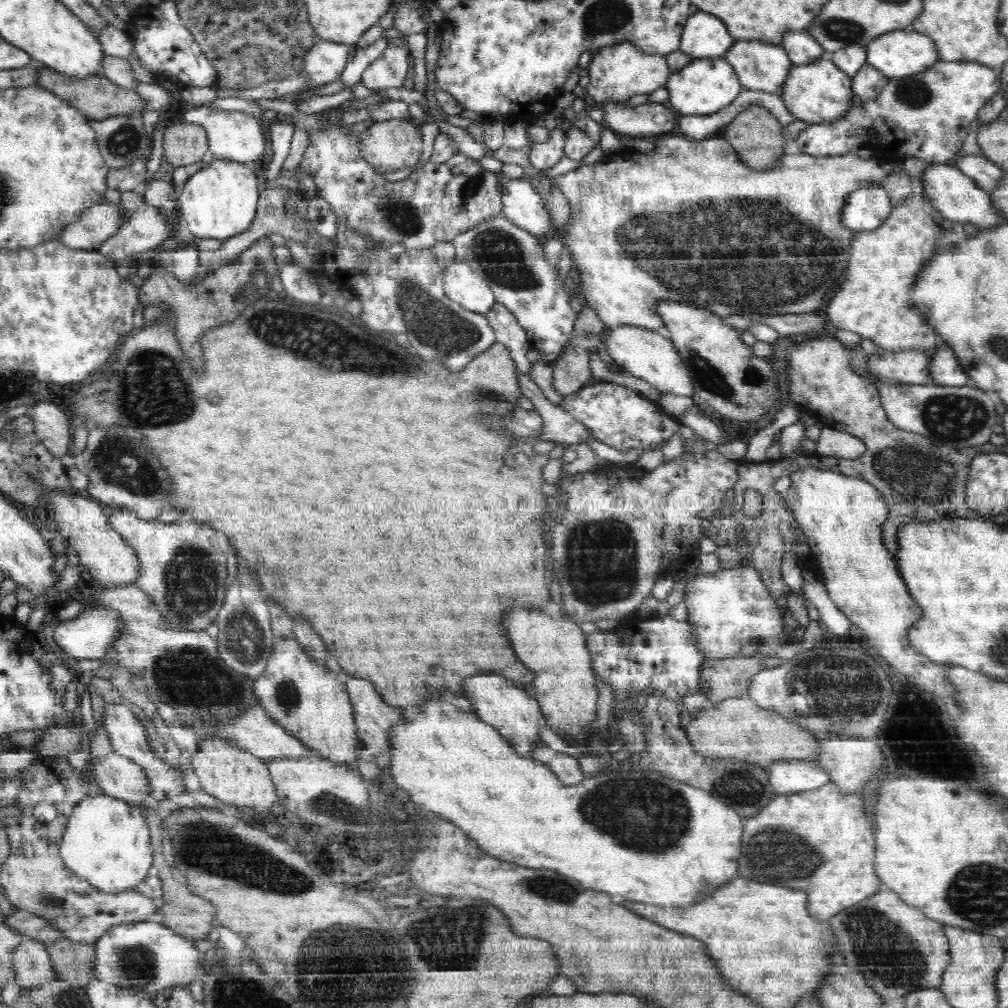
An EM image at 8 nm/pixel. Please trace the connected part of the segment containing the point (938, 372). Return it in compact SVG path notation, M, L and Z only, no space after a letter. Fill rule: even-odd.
M950 348L932 352L929 362L929 372L932 373L932 383L938 386L966 386L972 384L970 377L961 369Z

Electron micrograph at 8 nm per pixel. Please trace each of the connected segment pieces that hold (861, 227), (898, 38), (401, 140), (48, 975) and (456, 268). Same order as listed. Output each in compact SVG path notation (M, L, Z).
M882 184L868 185L848 196L842 212L842 224L856 233L870 232L889 218L893 208Z
M898 29L876 37L866 47L866 63L882 71L888 79L908 78L914 74L922 74L932 69L940 61L937 55L937 45L929 35L918 31Z
M392 119L375 122L362 132L362 158L365 158L376 170L396 172L416 165L423 153L421 127L406 119Z
M34 939L22 940L13 952L15 981L24 989L38 987L56 978L48 945Z
M455 260L443 269L446 296L472 312L487 314L496 299L488 283L468 264Z

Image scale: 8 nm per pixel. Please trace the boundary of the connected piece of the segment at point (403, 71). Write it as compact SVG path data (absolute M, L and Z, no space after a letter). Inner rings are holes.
M400 38L389 39L382 56L363 73L361 82L367 89L375 92L389 88L404 88L404 80L412 70L408 56L407 42L402 42Z

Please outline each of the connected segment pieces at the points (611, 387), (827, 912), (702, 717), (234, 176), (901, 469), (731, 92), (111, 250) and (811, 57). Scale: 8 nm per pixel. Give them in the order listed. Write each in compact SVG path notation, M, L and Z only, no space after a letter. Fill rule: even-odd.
M614 383L584 385L566 396L558 405L589 430L590 439L600 440L602 444L608 444L622 452L630 448L639 448L642 452L656 452L662 442L668 442L678 432L680 425L678 420L664 413L654 401L642 397L628 387Z
M833 782L814 790L775 795L760 813L743 822L741 848L744 852L738 874L756 882L778 882L778 886L798 886L798 890L806 890L809 914L827 920L881 888L874 866L877 842L868 822L870 818L864 812L864 802L858 793L842 794Z
M748 696L726 698L712 705L706 711L700 711L687 726L686 732L693 749L706 758L736 758L740 762L748 762L756 766L767 768L776 761L788 761L790 759L812 760L821 752L820 740L804 726L798 726L796 722L790 722L785 715L778 714L776 710L764 710L760 708Z
M208 156L178 193L180 214L194 237L224 241L244 232L258 213L260 189L252 164Z
M833 333L820 334L819 337L803 342L796 340L796 343L786 348L786 352L790 366L787 373L787 398L790 402L823 426L849 432L864 442L866 450L858 458L860 466L854 462L844 463L843 469L846 470L846 475L875 486L878 493L884 497L884 502L890 510L890 518L885 520L881 528L886 547L893 549L896 546L896 530L900 530L902 525L978 516L978 512L972 512L965 501L969 464L975 456L994 452L997 447L986 442L976 447L936 448L930 444L930 440L918 436L915 432L894 426L888 420L878 388L856 371L851 363L850 352ZM934 496L938 496L938 500L934 500ZM916 498L920 498L922 504L912 504L916 502ZM930 498L936 504L930 504Z
M724 57L694 59L680 72L672 73L665 88L669 93L668 107L673 112L677 112L678 116L683 117L718 113L734 103L734 100L744 91L734 67Z
M140 206L98 250L108 260L117 262L137 252L154 249L174 237L172 222L168 220L160 211Z
M805 30L786 32L780 45L789 54L794 65L808 64L828 57L820 43Z

